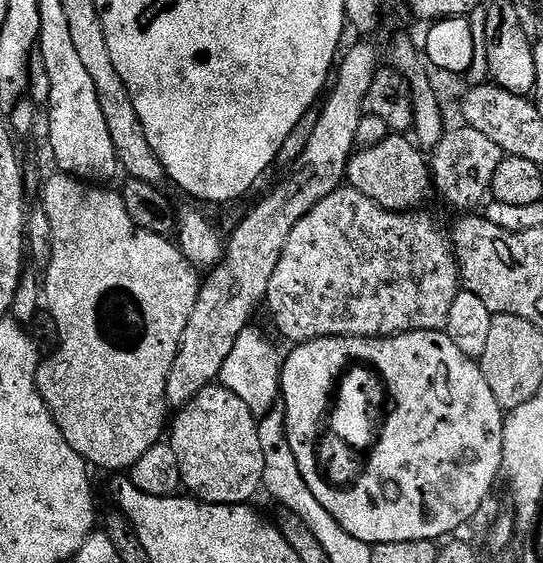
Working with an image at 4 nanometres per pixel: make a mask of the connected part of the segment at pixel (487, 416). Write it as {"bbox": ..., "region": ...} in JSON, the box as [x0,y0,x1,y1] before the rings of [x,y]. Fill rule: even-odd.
{"bbox":[293,331,505,544],"region":[[[410,331],[404,335],[397,335],[389,339],[355,339],[352,343],[343,343],[347,347],[347,359],[375,359],[379,367],[383,367],[383,375],[391,379],[391,395],[395,395],[395,415],[391,415],[391,423],[387,423],[387,431],[383,431],[383,443],[379,443],[379,451],[375,451],[375,459],[371,459],[371,475],[359,483],[359,491],[331,491],[327,483],[319,483],[319,470],[317,469],[316,447],[312,443],[295,443],[293,453],[296,454],[297,465],[304,475],[304,479],[313,496],[317,497],[321,505],[333,515],[334,520],[342,529],[352,537],[369,544],[388,543],[389,541],[443,541],[454,536],[458,527],[463,527],[483,507],[487,494],[495,487],[495,478],[500,478],[503,470],[503,420],[505,412],[503,407],[493,397],[493,389],[489,389],[489,381],[481,373],[478,362],[470,359],[443,331]]]}

